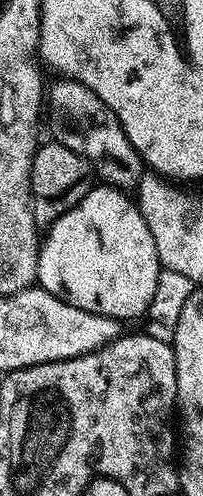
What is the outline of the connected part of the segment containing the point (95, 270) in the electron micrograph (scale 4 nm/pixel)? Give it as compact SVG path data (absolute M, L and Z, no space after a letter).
M104 183L90 189L87 196L73 209L48 226L37 254L37 280L40 288L46 289L60 301L71 303L88 313L116 317L128 322L128 317L145 317L155 293L156 280L161 273L161 260L155 251L155 239L147 231L147 223L139 211L136 200L128 192L114 189Z

